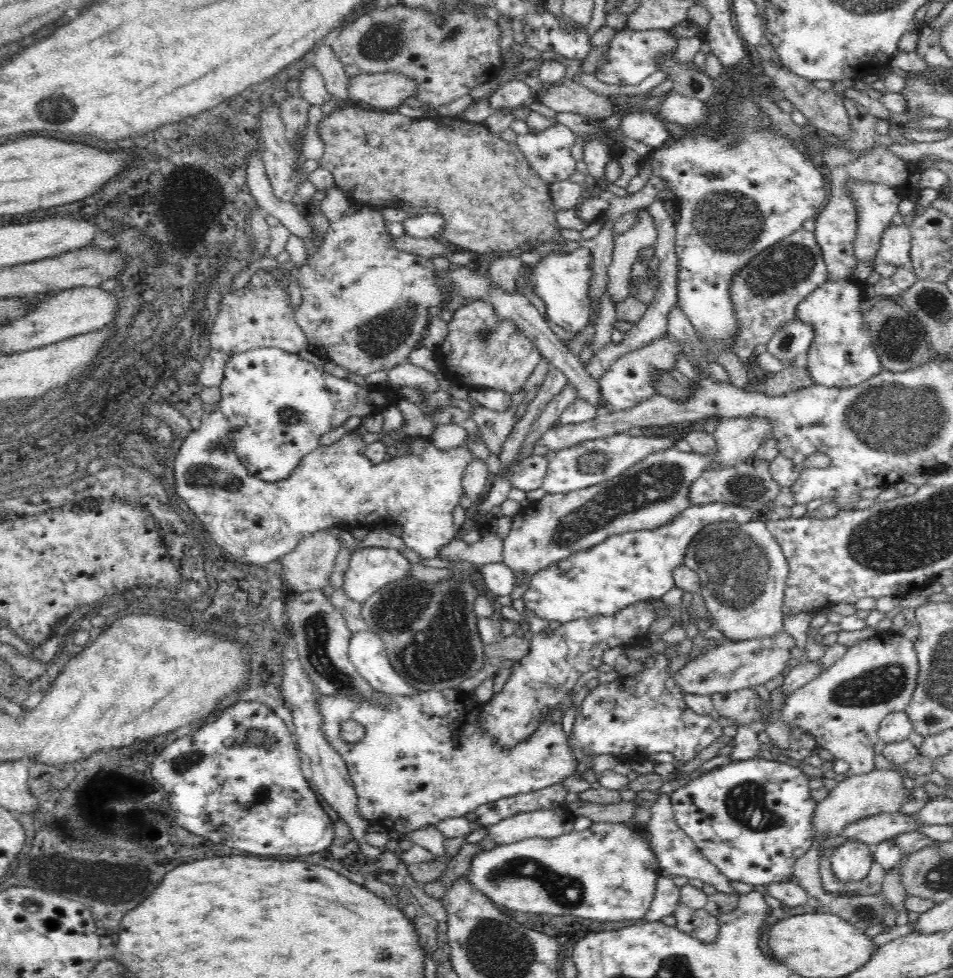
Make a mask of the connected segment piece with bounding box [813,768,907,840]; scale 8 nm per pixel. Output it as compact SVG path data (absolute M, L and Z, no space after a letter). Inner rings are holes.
M872 769L864 774L846 777L830 790L829 794L817 803L813 824L816 835L815 840L823 835L829 838L840 836L848 824L864 820L876 814L898 814L902 805L906 804L906 787L904 787L906 774L892 769Z

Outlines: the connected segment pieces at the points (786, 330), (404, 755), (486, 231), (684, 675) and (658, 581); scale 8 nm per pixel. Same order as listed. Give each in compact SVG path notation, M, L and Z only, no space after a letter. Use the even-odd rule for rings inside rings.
M795 319L774 334L766 344L766 352L774 355L786 366L785 362L792 363L799 354L808 353L814 338L813 325Z
M447 688L442 690L432 689L429 691L418 691L412 696L391 695L391 701L384 707L384 705L372 705L364 699L353 699L349 696L331 696L322 695L319 698L317 708L323 718L321 722L321 729L324 733L324 738L337 750L337 753L345 760L347 769L349 770L350 778L352 779L354 788L358 797L358 811L360 811L360 817L367 820L370 825L379 824L384 826L386 830L399 832L400 835L409 834L415 832L420 828L427 828L428 825L437 825L442 820L459 818L465 816L468 813L474 813L480 806L484 804L496 802L506 797L519 795L522 793L537 791L546 787L551 787L552 784L560 783L568 776L572 776L575 773L577 762L574 755L571 754L571 750L568 743L568 738L564 733L562 727L562 716L564 712L560 706L556 705L549 711L545 712L542 717L539 727L524 740L516 743L511 749L504 749L496 737L492 737L490 733L484 731L484 727L480 725L480 714L482 714L482 706L484 703L478 702L476 697L469 696L469 693L461 691L460 689ZM345 720L356 720L364 726L365 736L358 742L350 743L344 741L340 737L340 728L342 728L342 722Z
M356 103L339 104L337 108L332 110L329 115L323 116L320 125L318 126L319 138L324 143L324 153L318 160L318 167L329 170L335 181L335 188L339 197L347 199L348 201L358 205L361 204L362 208L374 207L380 209L383 206L394 205L398 206L401 203L407 203L410 208L430 208L430 211L440 213L445 220L445 230L441 233L442 240L446 244L452 245L458 250L473 251L478 258L489 256L497 252L509 252L515 248L520 248L524 242L532 242L535 245L542 244L542 242L564 242L564 238L560 235L560 225L556 220L557 208L553 205L551 199L550 185L546 184L534 172L528 161L525 159L524 153L520 151L518 145L504 141L500 137L500 133L492 134L486 126L478 122L466 122L464 119L457 117L443 117L442 115L435 118L410 118L402 115L401 113L394 113L390 110L385 112L375 112L363 110L360 105ZM368 134L379 134L383 138L384 146L371 146L368 143Z
M786 631L780 635L752 640L730 641L708 650L693 659L685 660L673 675L675 683L684 693L711 695L712 693L730 692L751 688L759 684L772 682L772 678L779 677L792 658L792 648L796 640Z
M712 502L689 506L686 510L680 512L675 519L670 520L668 524L664 524L660 528L624 532L624 534L609 536L600 544L575 552L572 556L559 560L556 564L548 566L544 570L539 570L534 576L531 576L528 589L522 595L524 606L526 610L531 610L536 618L548 622L567 623L580 618L590 618L590 616L614 616L620 610L624 610L624 608L628 608L634 603L650 599L661 599L668 590L675 586L673 571L684 563L688 544L706 524L714 524L714 522L722 522L722 520L733 520L738 524L746 524L746 522L757 516L754 510L740 504Z

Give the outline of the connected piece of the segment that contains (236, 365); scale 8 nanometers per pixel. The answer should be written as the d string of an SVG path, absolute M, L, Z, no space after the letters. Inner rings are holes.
M256 348L229 358L222 384L218 388L221 400L217 406L230 421L235 453L240 463L252 476L260 480L276 482L292 475L300 460L319 447L322 434L342 426L352 416L365 417L374 412L372 382L360 386L346 378L330 375L324 369L303 360L298 353L285 352L280 348Z

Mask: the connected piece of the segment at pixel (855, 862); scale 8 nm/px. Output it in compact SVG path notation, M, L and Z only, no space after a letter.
M850 841L834 850L831 870L841 882L860 882L866 879L875 859L868 846L861 841Z

